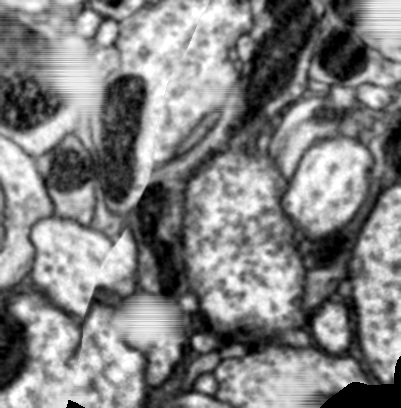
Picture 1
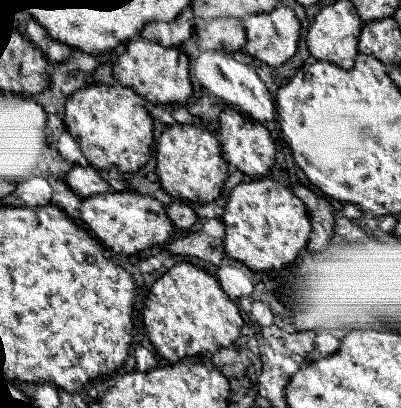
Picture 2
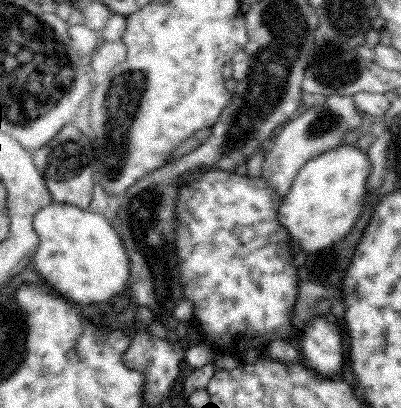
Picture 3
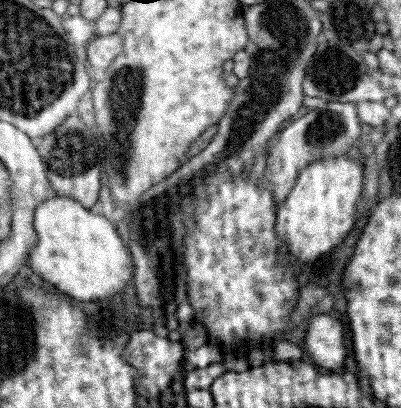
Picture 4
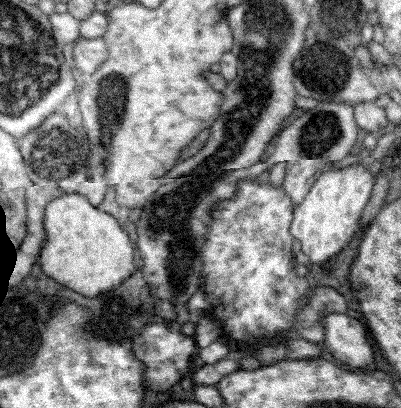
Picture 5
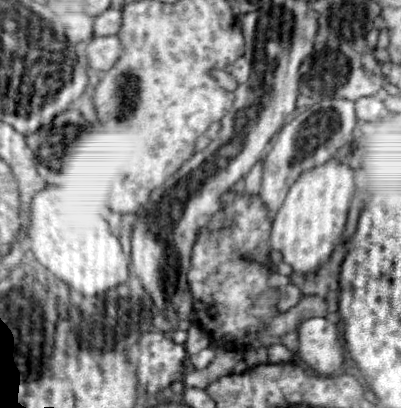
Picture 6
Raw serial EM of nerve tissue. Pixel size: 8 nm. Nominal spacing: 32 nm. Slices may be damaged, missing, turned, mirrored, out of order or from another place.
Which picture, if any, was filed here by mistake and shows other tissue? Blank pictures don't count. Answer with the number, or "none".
2

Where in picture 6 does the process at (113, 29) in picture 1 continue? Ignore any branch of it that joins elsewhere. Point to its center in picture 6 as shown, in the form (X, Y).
(109, 24)

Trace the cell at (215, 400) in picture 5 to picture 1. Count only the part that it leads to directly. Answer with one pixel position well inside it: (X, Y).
(207, 383)

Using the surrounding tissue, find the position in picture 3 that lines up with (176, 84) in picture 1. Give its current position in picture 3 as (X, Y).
(170, 100)

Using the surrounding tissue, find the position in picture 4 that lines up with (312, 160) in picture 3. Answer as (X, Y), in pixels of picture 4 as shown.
(312, 162)

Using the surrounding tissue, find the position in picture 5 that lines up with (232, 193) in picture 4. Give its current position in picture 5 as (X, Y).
(254, 191)

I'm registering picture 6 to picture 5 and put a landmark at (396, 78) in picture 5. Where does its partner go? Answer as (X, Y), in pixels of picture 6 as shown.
(398, 77)

